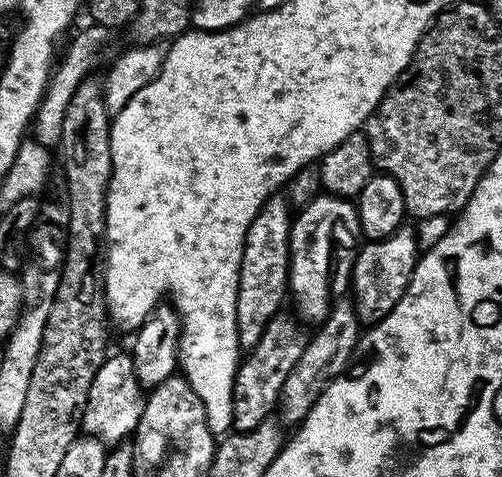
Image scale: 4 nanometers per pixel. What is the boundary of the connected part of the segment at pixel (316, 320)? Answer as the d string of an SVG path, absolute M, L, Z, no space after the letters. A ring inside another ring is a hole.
M320 195L294 214L287 288L290 300L295 300L293 309L300 321L311 327L322 325L333 302L348 292L351 268L361 245L359 236L359 216L355 210L355 201L346 197Z

